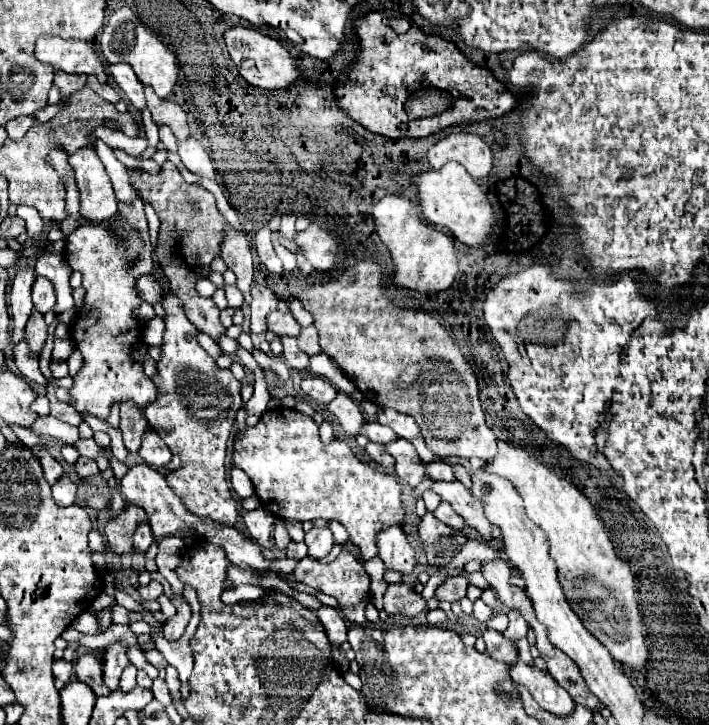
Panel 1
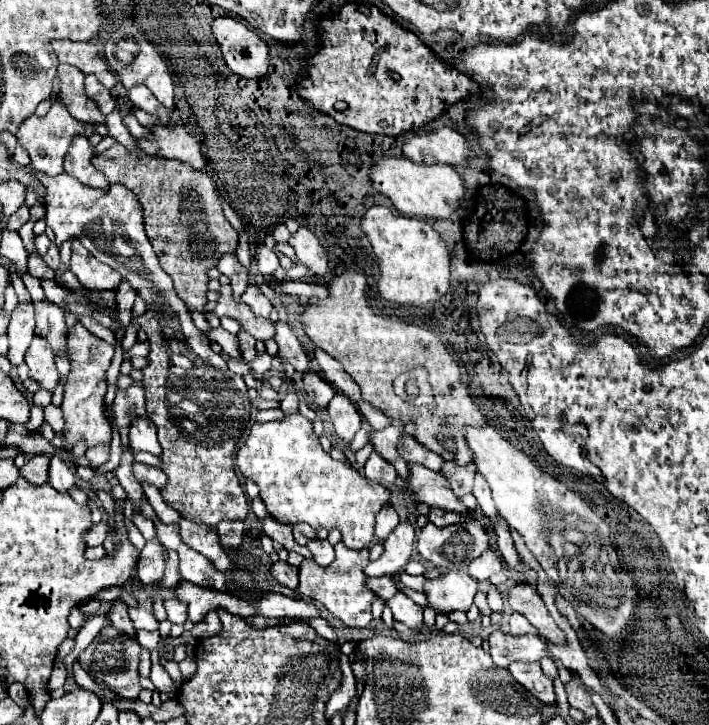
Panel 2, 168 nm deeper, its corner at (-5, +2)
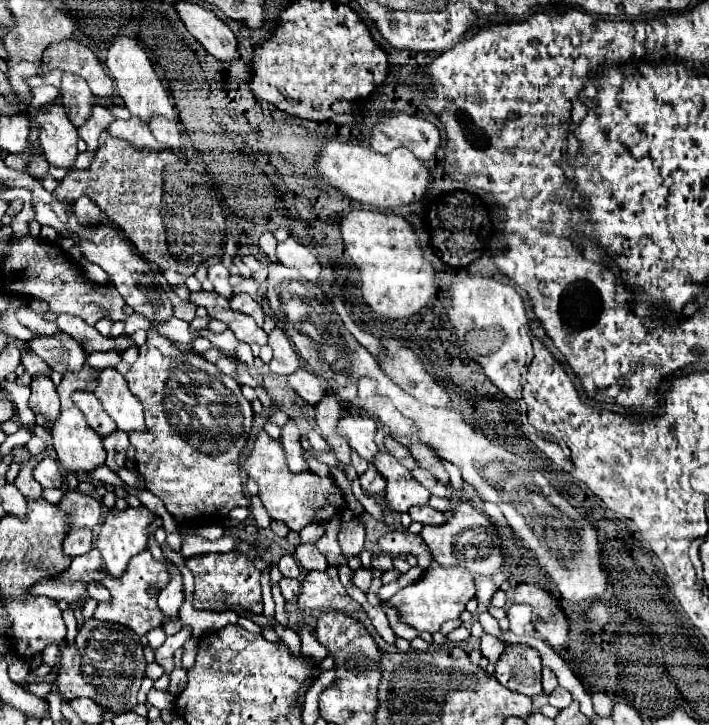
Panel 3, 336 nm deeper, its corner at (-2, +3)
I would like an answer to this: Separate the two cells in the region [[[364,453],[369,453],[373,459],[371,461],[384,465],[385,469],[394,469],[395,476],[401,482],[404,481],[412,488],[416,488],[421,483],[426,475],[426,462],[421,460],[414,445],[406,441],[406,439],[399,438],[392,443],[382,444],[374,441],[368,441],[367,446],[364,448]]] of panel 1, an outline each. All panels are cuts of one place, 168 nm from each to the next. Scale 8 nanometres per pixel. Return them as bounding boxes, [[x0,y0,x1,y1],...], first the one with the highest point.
[[386,438,426,488],[364,441,394,469]]

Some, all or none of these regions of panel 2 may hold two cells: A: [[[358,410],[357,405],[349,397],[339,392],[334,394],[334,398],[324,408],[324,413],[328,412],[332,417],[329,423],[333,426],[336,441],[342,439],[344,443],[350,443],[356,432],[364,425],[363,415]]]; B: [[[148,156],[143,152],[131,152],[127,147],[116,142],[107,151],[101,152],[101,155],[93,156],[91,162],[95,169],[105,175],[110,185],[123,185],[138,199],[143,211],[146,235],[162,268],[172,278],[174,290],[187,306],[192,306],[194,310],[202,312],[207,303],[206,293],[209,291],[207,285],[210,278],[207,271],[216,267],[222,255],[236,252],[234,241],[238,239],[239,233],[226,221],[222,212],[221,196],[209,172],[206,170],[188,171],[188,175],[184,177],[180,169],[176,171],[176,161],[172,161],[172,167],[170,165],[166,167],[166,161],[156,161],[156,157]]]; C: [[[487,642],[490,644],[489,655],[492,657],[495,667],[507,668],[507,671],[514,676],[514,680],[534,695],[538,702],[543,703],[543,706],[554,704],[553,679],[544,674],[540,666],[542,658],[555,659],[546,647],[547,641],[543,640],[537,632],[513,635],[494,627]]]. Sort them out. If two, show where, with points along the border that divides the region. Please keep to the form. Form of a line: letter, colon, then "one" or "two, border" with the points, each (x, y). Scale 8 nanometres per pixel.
A: one
B: one
C: two, border (539, 662), (514, 660), (506, 667)

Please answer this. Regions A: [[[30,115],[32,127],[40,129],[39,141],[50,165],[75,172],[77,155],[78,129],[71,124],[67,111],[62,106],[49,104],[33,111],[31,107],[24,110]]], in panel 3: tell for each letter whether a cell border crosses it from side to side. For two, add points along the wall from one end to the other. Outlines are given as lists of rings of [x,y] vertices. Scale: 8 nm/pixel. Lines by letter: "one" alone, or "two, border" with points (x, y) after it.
A: one

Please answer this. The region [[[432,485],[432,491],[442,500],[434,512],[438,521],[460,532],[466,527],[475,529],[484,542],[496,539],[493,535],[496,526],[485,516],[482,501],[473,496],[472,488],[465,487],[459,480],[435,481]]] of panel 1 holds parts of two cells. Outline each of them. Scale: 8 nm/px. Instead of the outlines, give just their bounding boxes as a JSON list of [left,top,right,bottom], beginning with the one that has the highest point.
[[432,480,496,542],[434,502,467,532]]

